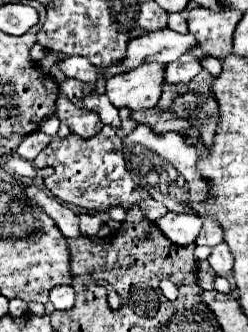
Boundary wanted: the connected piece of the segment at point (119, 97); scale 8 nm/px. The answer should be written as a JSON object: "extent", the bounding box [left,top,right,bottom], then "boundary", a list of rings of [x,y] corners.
{"extent":[107,63,163,111],"boundary":[[[147,63],[139,65],[125,75],[109,77],[107,81],[107,97],[109,101],[121,109],[127,107],[131,111],[143,111],[157,105],[161,97],[163,85],[163,63]]]}

